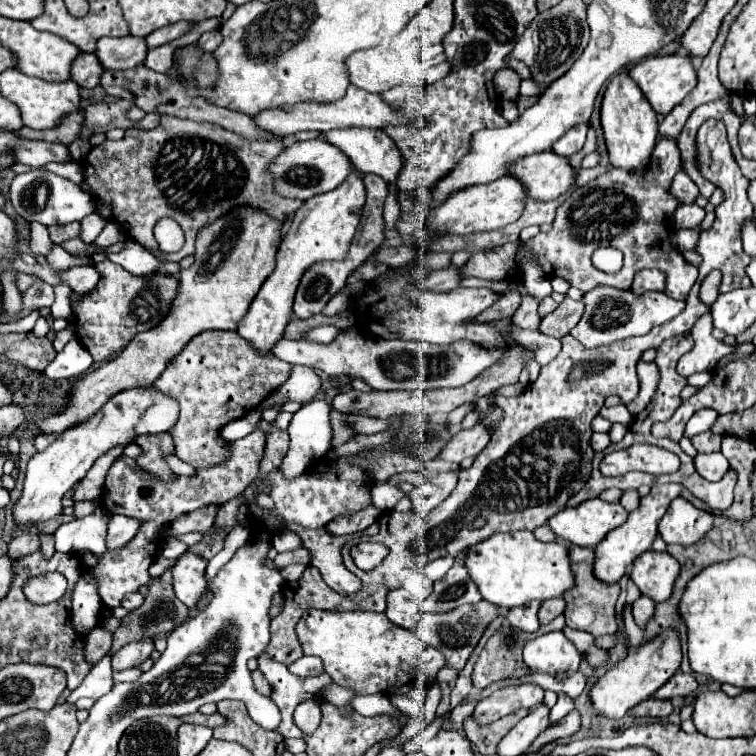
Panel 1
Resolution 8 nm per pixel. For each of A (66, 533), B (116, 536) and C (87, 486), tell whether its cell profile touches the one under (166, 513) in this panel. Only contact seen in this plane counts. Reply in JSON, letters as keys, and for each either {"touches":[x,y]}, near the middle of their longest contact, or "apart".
{"A":{"touches":[103,507]},"B":{"touches":[133,536]},"C":{"touches":[106,473]}}

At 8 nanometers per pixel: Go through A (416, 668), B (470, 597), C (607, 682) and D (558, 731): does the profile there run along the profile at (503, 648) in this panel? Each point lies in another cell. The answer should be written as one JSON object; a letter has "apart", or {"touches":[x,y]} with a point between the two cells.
{"A":"apart","B":"apart","C":"apart","D":"apart"}

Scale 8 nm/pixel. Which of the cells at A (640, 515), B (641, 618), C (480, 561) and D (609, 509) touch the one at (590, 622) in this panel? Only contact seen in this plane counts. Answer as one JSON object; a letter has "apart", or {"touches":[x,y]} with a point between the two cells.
{"A":{"touches":[595,575]},"B":"apart","C":{"touches":[572,571]},"D":{"touches":[582,546]}}

